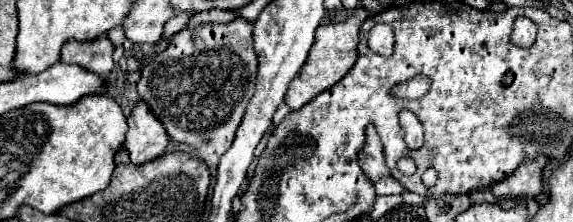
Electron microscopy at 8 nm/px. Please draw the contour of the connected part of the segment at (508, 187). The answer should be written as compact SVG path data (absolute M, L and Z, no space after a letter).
M547 157L523 159L523 163L503 181L493 183L491 191L495 197L499 195L525 195L535 197L541 193L541 171Z

